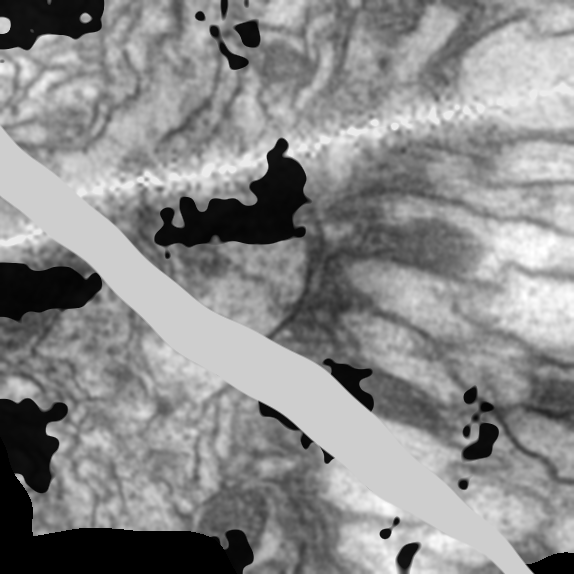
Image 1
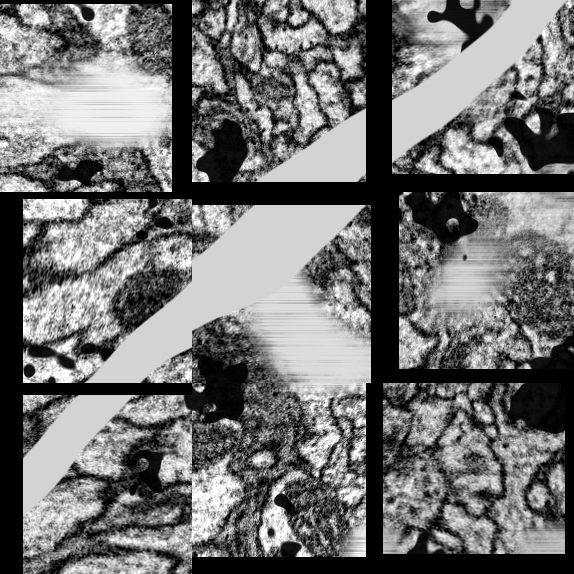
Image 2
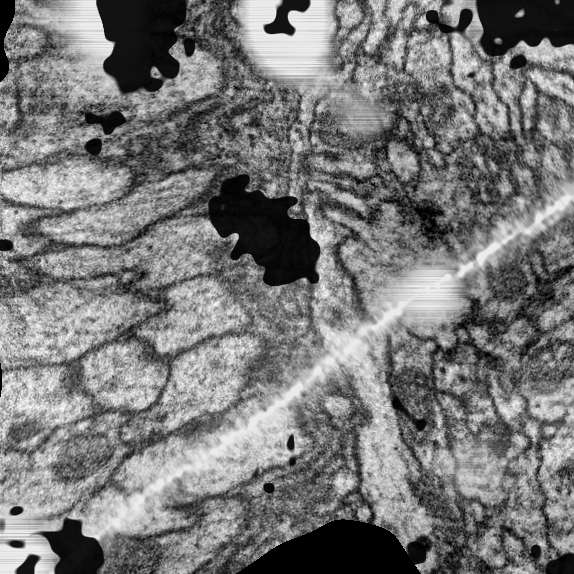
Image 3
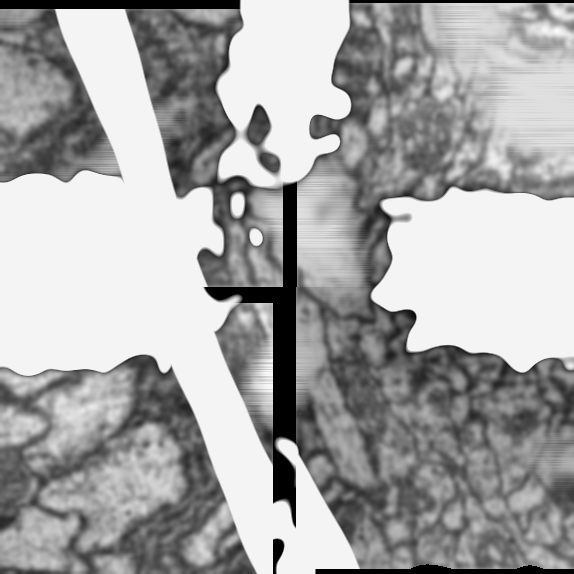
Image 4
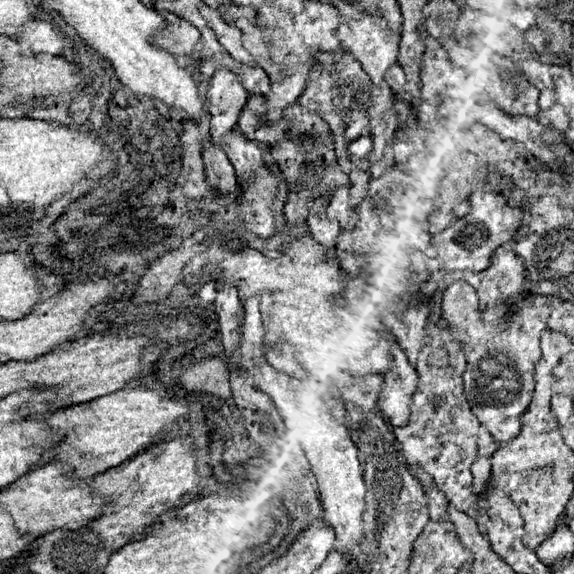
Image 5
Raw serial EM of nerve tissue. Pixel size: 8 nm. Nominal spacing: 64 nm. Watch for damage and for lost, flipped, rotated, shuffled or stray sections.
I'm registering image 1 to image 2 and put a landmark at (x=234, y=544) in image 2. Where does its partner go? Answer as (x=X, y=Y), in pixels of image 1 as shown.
(x=339, y=533)

